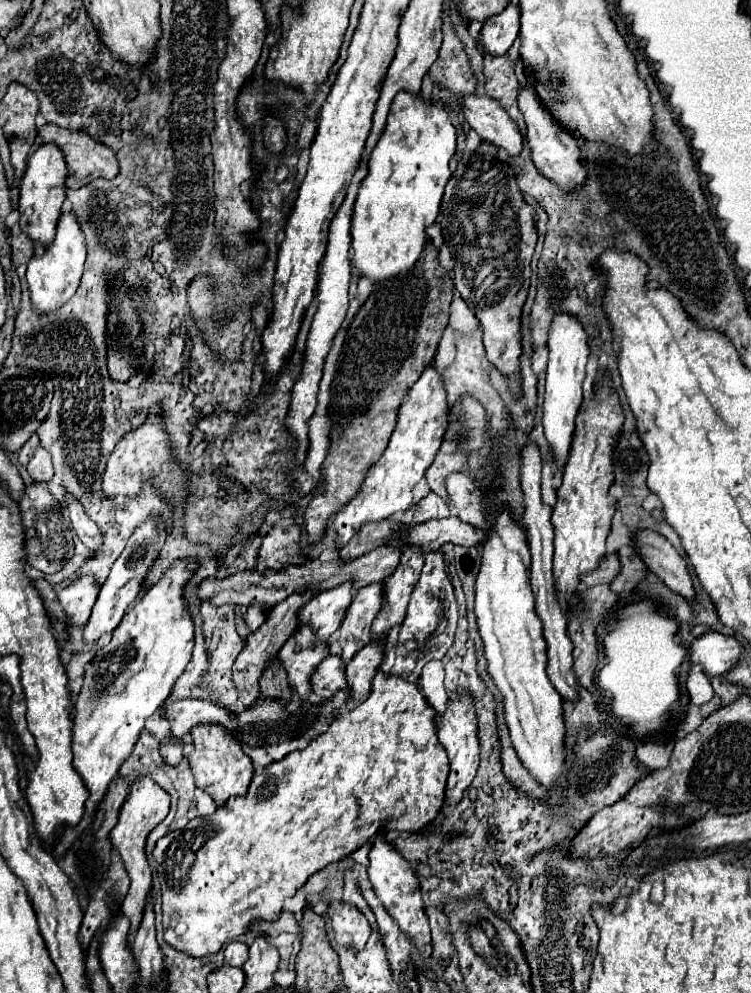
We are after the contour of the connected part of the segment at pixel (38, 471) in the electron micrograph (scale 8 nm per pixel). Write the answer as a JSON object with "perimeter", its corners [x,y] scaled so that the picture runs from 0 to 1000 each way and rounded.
{"perimeter":[[[52,449],[49,455],[47,455],[47,459],[41,461],[41,465],[36,467],[36,475],[39,475],[39,479],[47,485],[65,485],[68,479],[71,479],[68,457]]]}

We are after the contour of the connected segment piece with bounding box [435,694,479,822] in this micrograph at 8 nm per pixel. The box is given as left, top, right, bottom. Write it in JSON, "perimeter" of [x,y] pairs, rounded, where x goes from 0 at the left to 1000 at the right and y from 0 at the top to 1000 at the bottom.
{"perimeter":[[[614,699],[611,705],[598,707],[593,719],[587,721],[590,731],[582,735],[585,739],[585,747],[595,757],[598,763],[598,783],[595,783],[595,794],[593,794],[593,808],[590,814],[585,818],[585,822],[579,824],[579,828],[587,828],[595,820],[598,814],[609,812],[619,800],[619,796],[625,794],[625,790],[630,788],[632,779],[635,779],[635,771],[638,771],[638,747],[635,747],[635,727],[632,727],[632,717],[627,715],[627,701],[625,699]]]}

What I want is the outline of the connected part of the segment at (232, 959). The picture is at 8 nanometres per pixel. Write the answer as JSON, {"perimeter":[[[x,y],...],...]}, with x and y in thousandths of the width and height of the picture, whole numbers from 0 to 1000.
{"perimeter":[[[308,949],[300,955],[300,971],[305,973],[324,973],[332,965],[332,953],[324,949]]]}

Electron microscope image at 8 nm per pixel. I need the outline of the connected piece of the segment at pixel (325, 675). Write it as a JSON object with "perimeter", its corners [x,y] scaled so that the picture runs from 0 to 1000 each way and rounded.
{"perimeter":[[[435,661],[417,677],[414,691],[417,699],[427,705],[435,705],[441,699],[446,699],[446,695],[457,695],[457,691],[462,691],[457,683],[457,665],[451,661]]]}

